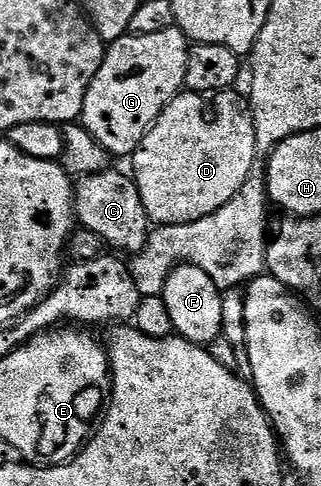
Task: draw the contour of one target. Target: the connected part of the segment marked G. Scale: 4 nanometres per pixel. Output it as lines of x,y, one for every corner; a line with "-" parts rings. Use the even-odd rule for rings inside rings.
177,26
145,35
129,33
110,44
101,68
88,86
82,116
82,126
107,149
109,156
131,157
162,109
185,90
189,50
190,41

